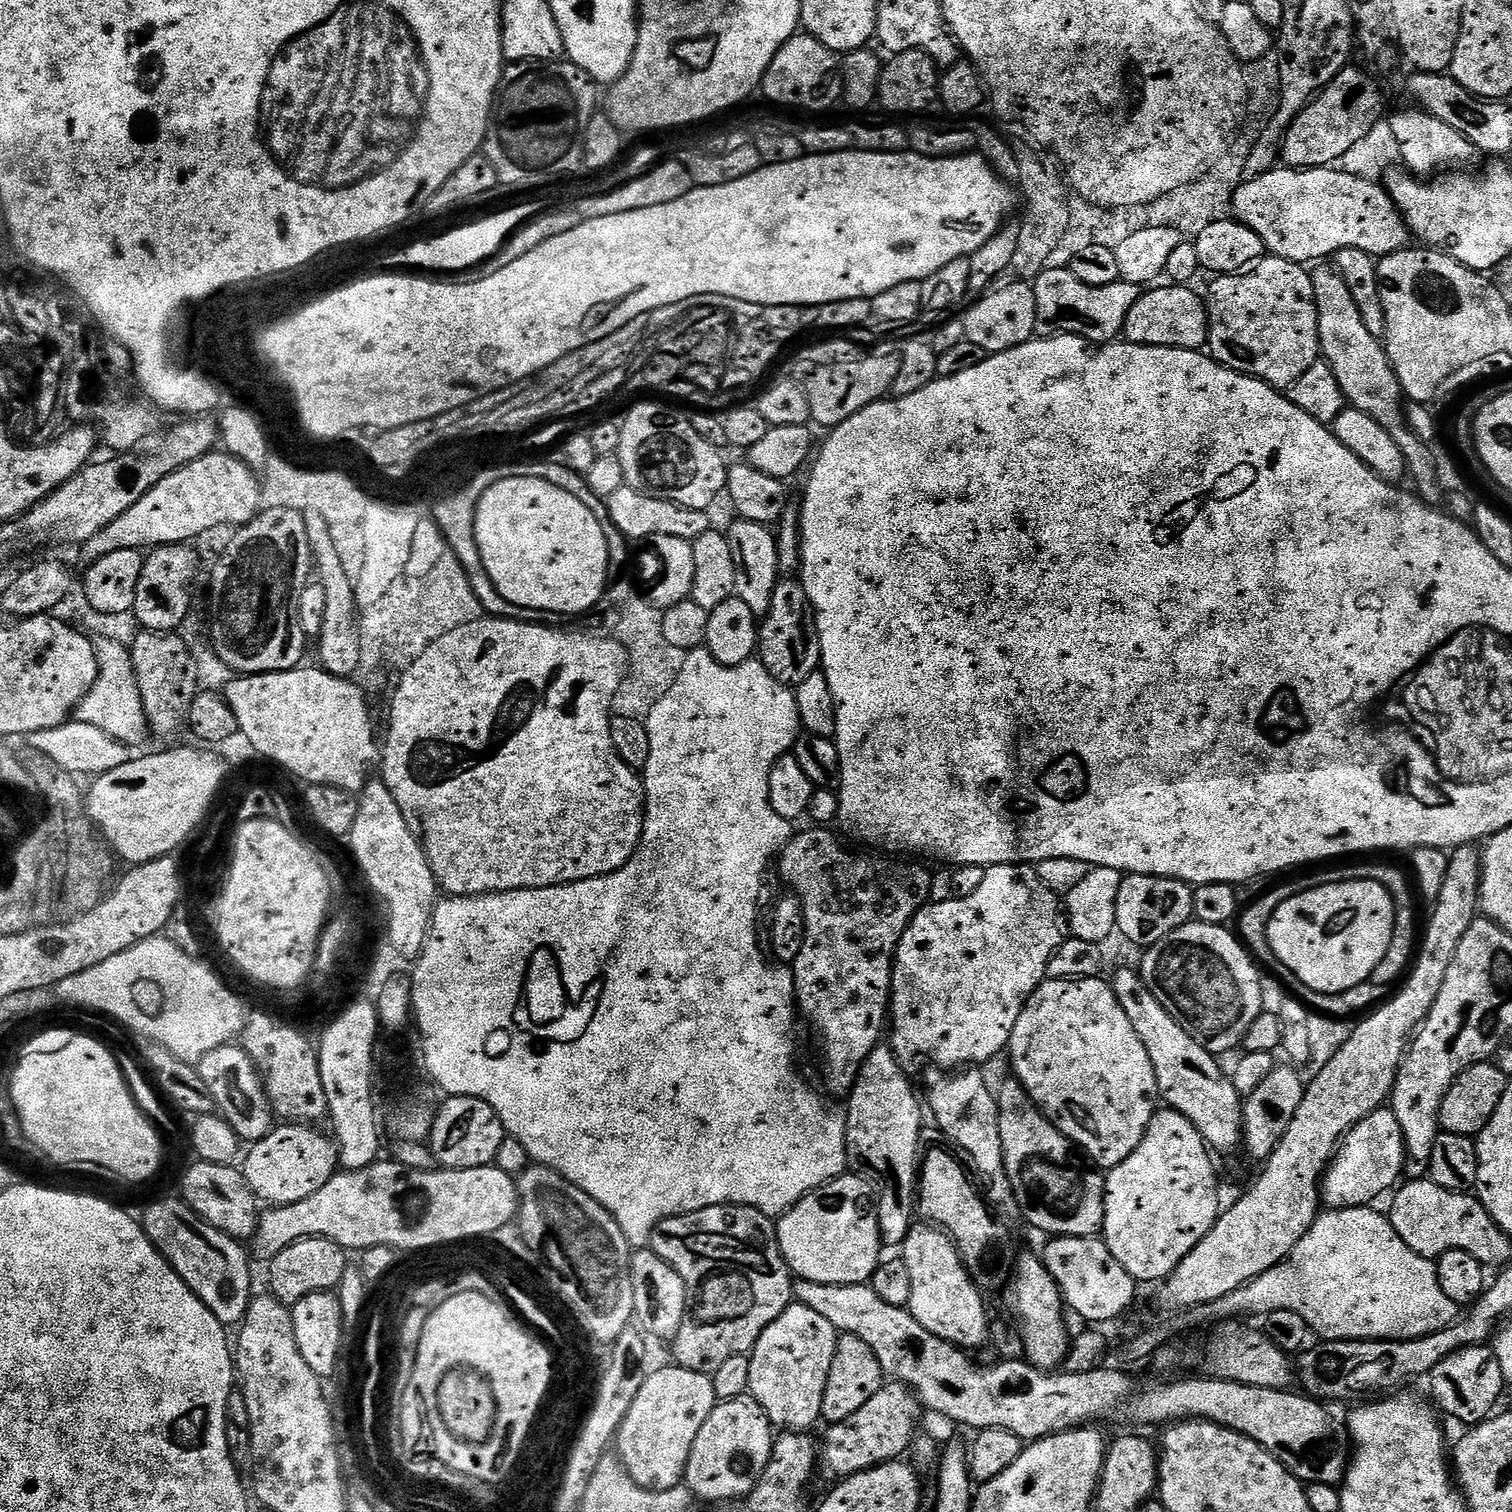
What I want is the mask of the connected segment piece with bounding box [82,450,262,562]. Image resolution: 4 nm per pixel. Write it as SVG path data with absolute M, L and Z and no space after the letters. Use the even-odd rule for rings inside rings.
M213 450L162 478L126 514L114 518L106 530L98 530L94 538L82 545L85 561L100 560L106 554L114 554L114 550L151 550L163 544L187 544L227 524L243 526L261 511L260 496L262 500L257 473L228 452Z

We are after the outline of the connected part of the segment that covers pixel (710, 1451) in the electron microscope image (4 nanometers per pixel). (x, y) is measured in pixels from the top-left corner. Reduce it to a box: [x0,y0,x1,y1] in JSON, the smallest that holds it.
[683,1396,773,1502]

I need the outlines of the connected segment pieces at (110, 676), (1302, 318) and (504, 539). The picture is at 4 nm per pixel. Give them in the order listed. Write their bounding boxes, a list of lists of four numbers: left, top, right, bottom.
[[74,640,150,750],[1207,254,1321,390],[476,477,608,616]]

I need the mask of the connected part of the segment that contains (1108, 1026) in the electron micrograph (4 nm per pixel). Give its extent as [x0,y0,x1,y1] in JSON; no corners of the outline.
[1006,978,1158,1170]

